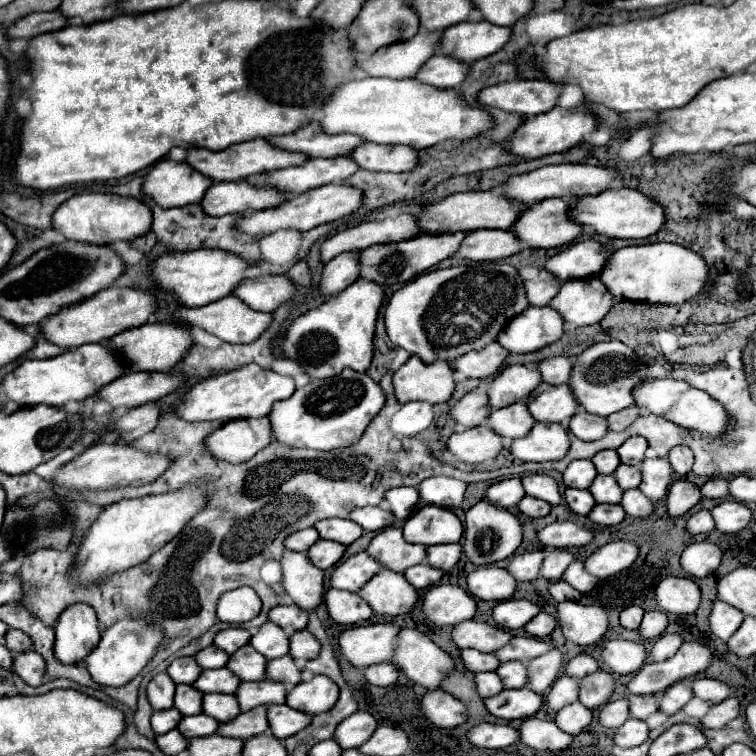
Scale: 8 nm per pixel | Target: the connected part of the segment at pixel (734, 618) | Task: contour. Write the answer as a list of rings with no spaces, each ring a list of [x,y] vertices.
[[[714,600],[714,608],[710,612],[710,630],[714,632],[714,636],[726,642],[740,628],[742,620],[744,614],[740,610],[724,604],[722,600]]]

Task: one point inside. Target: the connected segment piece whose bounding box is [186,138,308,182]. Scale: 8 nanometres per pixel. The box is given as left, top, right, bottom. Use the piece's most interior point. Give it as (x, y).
(253, 157)

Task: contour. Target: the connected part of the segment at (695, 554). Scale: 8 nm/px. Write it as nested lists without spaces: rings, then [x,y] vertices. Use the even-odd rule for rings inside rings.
[[[692,542],[682,552],[680,562],[688,576],[704,578],[704,576],[716,572],[716,568],[720,566],[720,560],[722,560],[720,546],[716,546],[712,542]]]

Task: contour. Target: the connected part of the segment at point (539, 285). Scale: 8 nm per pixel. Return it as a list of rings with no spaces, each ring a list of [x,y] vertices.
[[[540,270],[538,278],[524,282],[526,296],[532,306],[548,306],[550,300],[556,296],[556,292],[560,292],[560,286],[562,282],[548,270]]]

